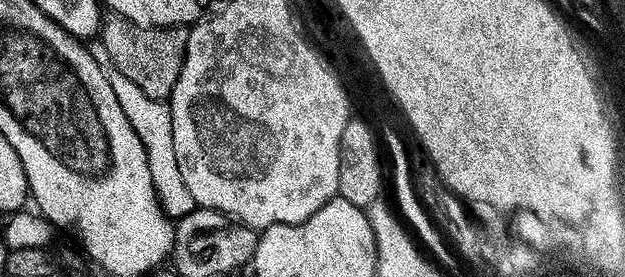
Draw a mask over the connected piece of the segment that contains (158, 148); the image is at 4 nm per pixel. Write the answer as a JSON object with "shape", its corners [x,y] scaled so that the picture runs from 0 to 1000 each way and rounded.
{"shape":[[[160,137],[141,148],[139,170],[146,209],[158,224],[171,296],[178,296],[178,325],[184,325],[184,354],[190,383],[197,383],[197,412],[203,412],[203,440],[210,440],[210,469],[222,484],[222,513],[229,513],[229,542],[235,542],[235,599],[242,606],[242,657],[251,690],[251,722],[258,755],[272,787],[288,787],[306,773],[315,747],[312,715],[306,715],[306,686],[293,661],[293,628],[286,628],[286,585],[280,585],[280,498],[274,484],[274,397],[262,361],[235,354],[216,296],[210,296],[178,224],[178,195],[171,195],[171,166],[165,166]]]}

